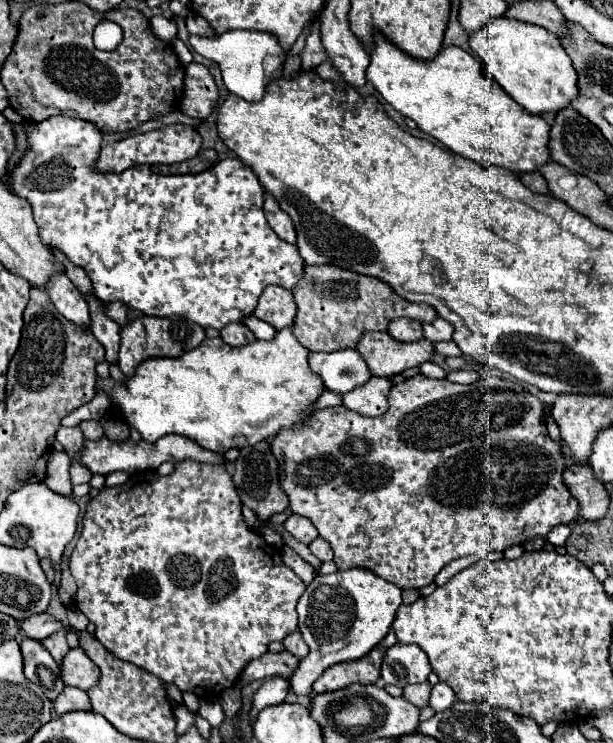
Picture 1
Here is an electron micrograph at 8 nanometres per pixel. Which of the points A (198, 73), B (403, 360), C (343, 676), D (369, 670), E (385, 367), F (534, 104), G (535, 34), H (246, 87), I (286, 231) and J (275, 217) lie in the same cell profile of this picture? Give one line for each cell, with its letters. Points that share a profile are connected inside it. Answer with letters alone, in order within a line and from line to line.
A
B E
C D
F G
H
I J

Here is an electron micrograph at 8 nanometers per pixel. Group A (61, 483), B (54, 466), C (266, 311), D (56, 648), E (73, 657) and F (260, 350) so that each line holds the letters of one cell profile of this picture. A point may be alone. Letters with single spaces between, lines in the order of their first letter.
A B
C
D
E
F

